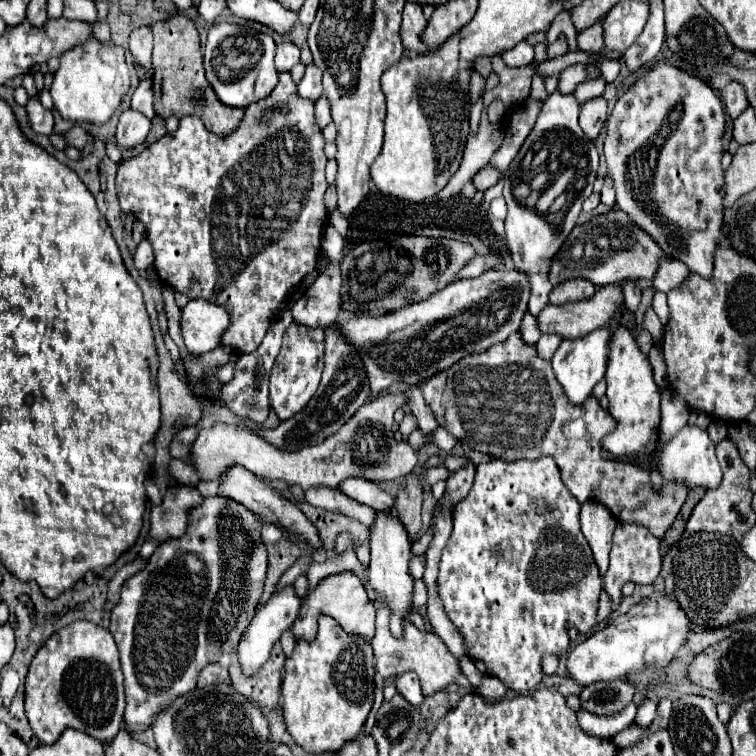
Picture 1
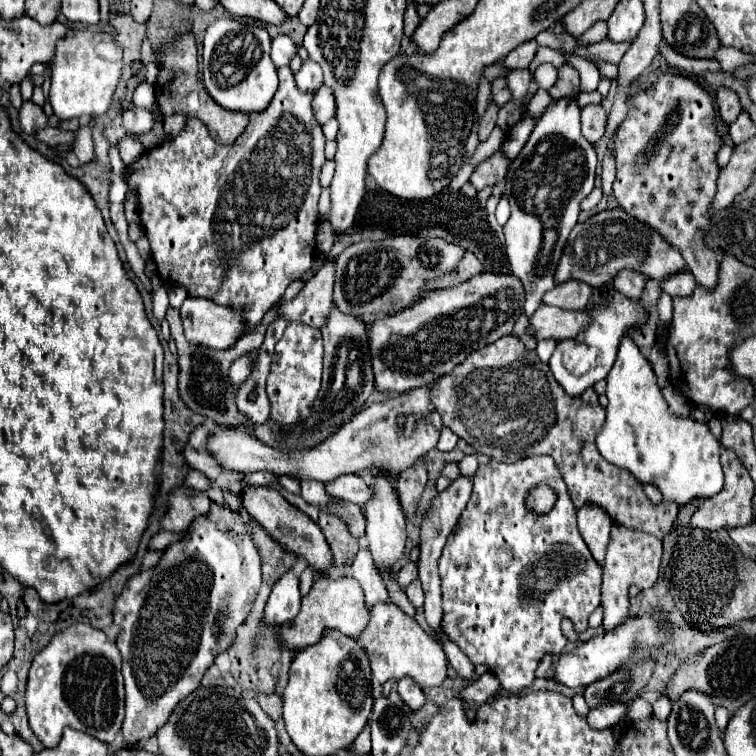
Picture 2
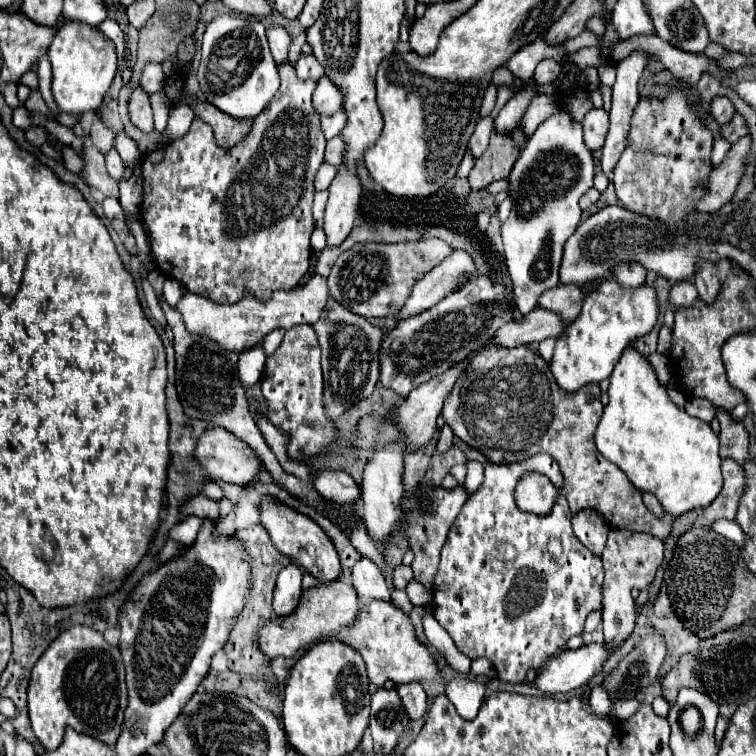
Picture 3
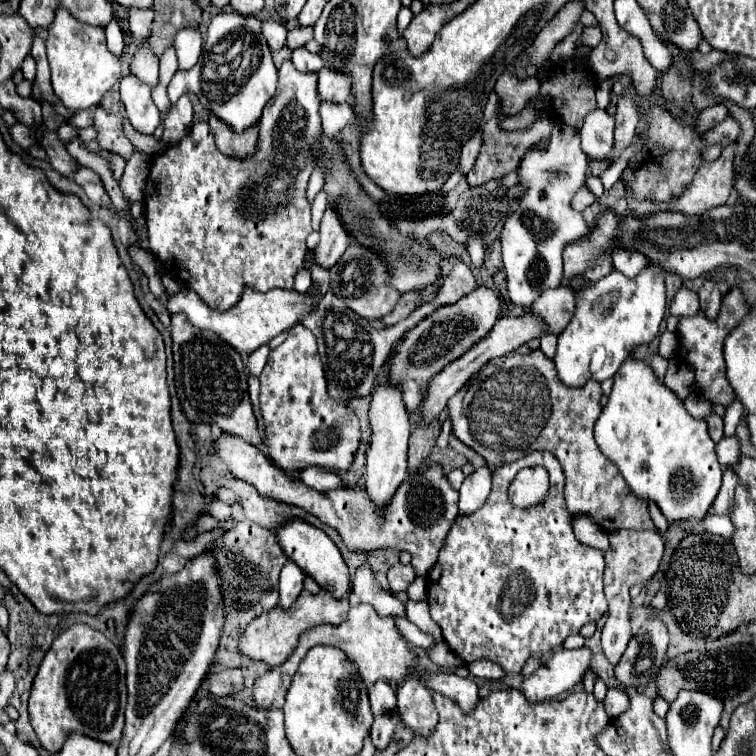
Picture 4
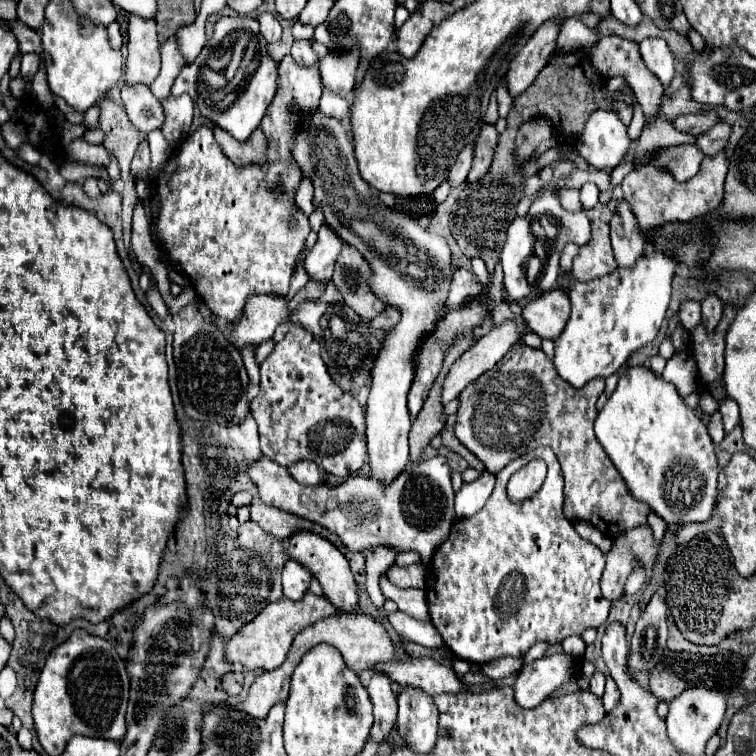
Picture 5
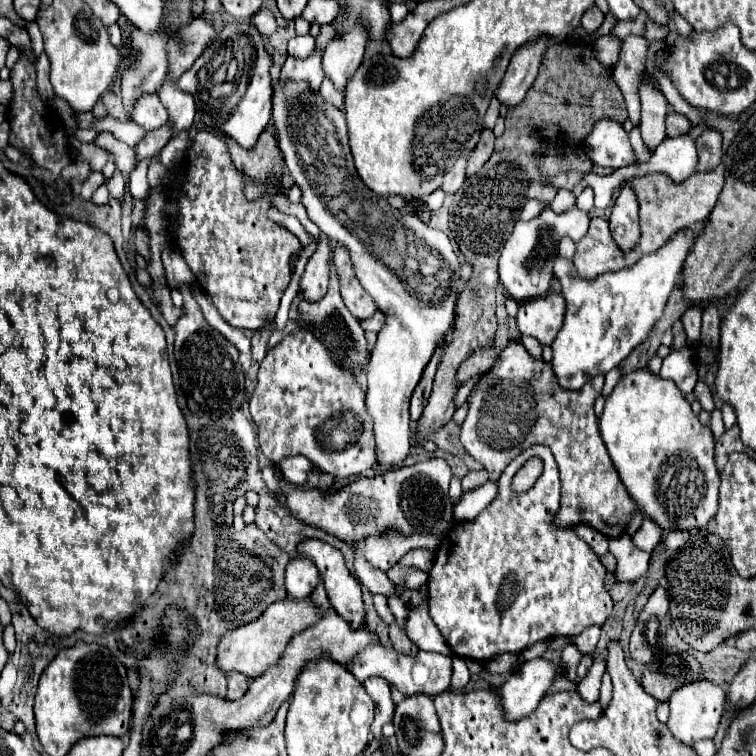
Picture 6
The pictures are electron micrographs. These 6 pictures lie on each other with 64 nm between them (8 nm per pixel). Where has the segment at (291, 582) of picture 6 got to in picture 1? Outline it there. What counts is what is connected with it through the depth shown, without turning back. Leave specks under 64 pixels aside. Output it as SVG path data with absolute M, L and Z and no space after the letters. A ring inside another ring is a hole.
M288 586L284 588L280 594L274 594L264 608L260 608L256 612L256 616L252 618L248 630L246 630L246 636L244 640L238 644L238 650L236 650L236 656L238 656L238 664L240 664L240 670L246 678L254 676L256 672L260 672L260 668L266 664L266 660L270 658L272 654L272 648L274 644L280 640L282 632L290 630L294 620L298 618L298 612L300 612L300 598L294 594L294 588Z

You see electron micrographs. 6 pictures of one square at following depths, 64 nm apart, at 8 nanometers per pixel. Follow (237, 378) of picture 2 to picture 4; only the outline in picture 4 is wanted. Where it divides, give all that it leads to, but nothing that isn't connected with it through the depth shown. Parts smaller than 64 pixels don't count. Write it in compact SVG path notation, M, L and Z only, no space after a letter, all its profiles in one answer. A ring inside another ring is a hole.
M260 346L260 348L256 348L256 352L252 352L252 354L246 358L246 370L248 370L250 376L254 376L254 378L260 376L260 372L262 372L262 368L264 368L264 364L266 364L268 352L270 352L268 346Z

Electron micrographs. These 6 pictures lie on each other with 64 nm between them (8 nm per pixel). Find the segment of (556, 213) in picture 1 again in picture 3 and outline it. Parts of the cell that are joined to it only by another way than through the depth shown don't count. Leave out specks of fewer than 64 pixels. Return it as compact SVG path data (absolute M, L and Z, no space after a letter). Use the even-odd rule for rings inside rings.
M558 108L558 112L544 120L528 138L508 176L514 206L508 220L502 224L502 240L508 274L516 292L516 306L522 314L538 306L538 298L544 290L560 284L558 268L562 248L580 224L582 210L578 200L592 188L592 178L594 158L592 150L582 140L582 124L576 124L564 108ZM544 192L562 194L544 196Z

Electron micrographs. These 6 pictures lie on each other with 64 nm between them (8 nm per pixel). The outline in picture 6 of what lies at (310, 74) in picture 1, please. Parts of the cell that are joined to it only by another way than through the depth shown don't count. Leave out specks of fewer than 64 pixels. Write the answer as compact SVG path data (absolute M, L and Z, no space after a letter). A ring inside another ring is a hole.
M308 34L308 36L294 36L290 42L288 42L288 54L290 56L308 56L312 54L312 48L314 48L314 38Z

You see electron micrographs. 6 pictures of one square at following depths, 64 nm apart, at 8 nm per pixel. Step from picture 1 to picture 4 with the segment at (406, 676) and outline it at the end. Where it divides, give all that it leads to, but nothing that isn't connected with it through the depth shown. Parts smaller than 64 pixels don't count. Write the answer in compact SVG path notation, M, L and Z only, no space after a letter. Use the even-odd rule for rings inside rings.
M408 678L402 686L398 686L396 692L404 724L410 726L416 734L428 736L438 720L430 692L416 678Z

